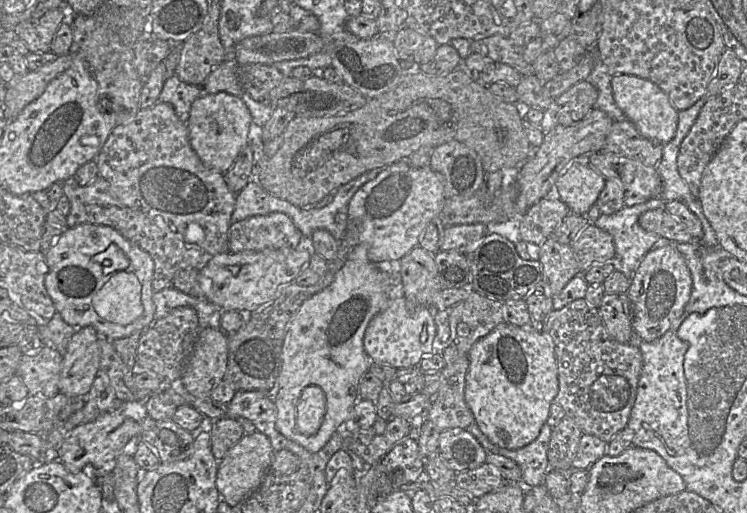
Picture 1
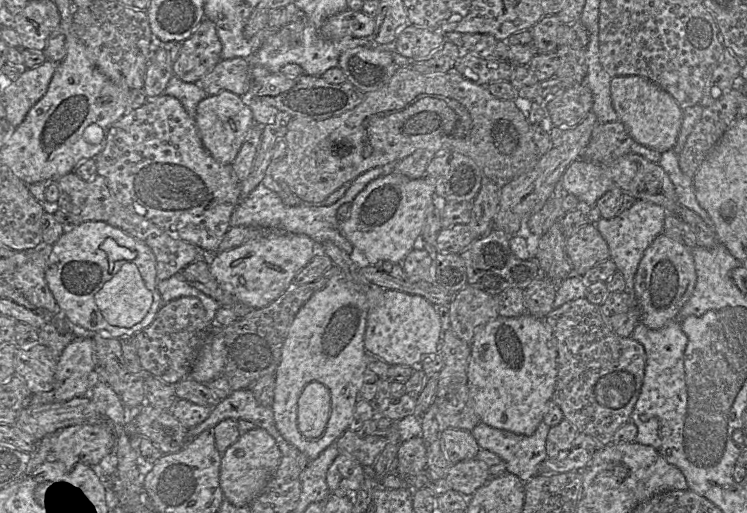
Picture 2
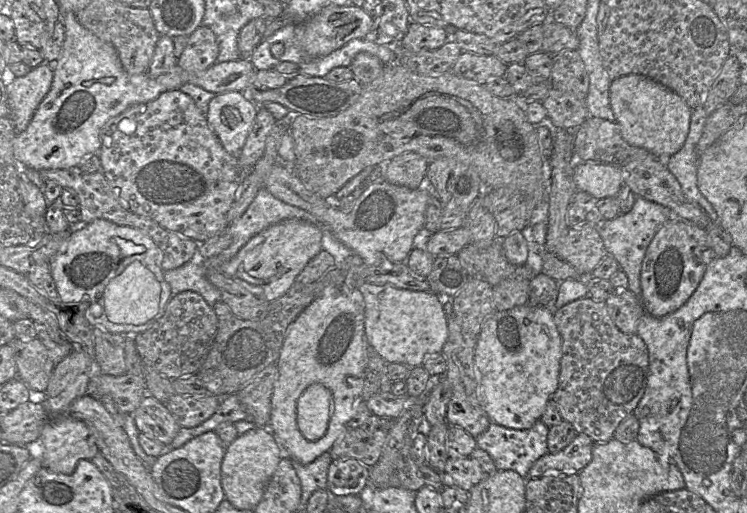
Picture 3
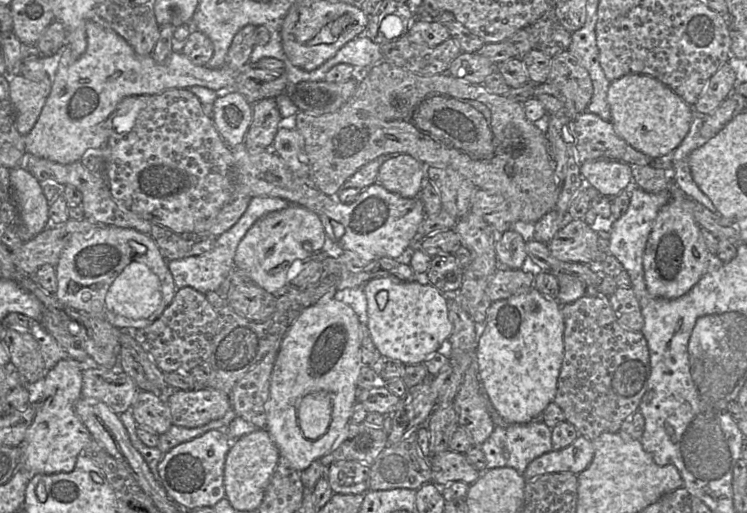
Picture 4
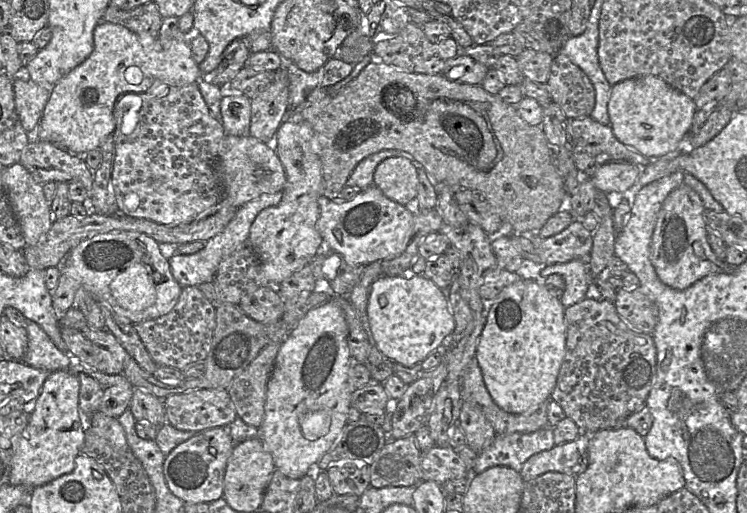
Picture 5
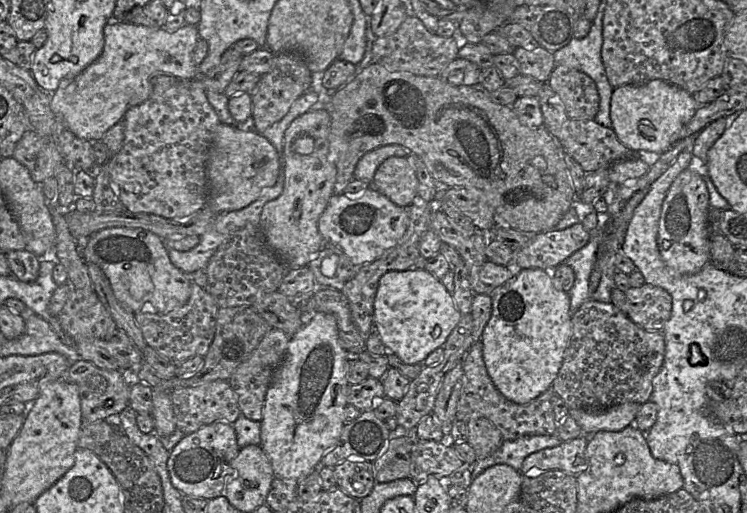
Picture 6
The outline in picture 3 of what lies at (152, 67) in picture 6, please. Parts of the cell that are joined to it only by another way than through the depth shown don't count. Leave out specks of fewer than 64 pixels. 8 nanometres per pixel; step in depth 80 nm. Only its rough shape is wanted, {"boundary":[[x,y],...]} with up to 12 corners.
{"boundary":[[63,12],[51,88],[14,140],[22,169],[79,166],[129,107],[195,84],[243,92],[249,58],[130,75]]}

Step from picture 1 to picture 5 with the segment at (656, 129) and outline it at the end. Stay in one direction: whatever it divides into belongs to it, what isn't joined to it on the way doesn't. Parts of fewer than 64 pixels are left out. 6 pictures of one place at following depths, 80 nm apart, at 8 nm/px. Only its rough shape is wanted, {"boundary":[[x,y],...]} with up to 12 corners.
{"boundary":[[654,75],[616,83],[615,137],[650,161],[681,149],[693,99]]}

